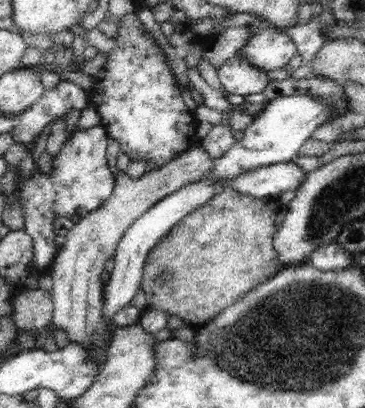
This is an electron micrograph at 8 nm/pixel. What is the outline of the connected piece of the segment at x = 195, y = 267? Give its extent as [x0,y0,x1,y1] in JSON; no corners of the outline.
[141,188,287,326]

